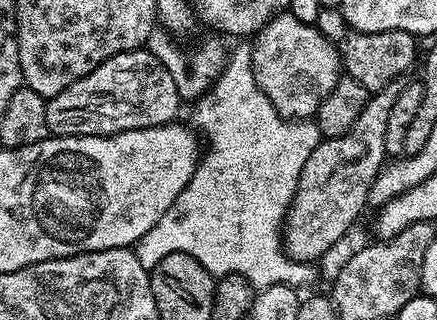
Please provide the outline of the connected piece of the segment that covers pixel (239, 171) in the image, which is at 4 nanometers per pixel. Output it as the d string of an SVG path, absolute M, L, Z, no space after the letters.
M250 45L236 46L239 47L230 51L227 64L217 80L194 103L194 125L207 133L208 142L205 153L200 157L199 166L193 172L189 184L185 184L181 196L173 200L165 216L161 216L161 220L157 220L157 224L153 224L153 228L149 228L145 236L141 236L134 252L141 264L148 268L157 265L162 258L173 252L185 252L199 261L212 276L240 274L256 288L300 284L299 282L310 280L312 267L294 262L284 254L281 223L291 207L301 168L305 168L305 160L313 156L313 148L317 148L321 141L319 124L315 120L281 117L273 104L269 104L253 76Z

